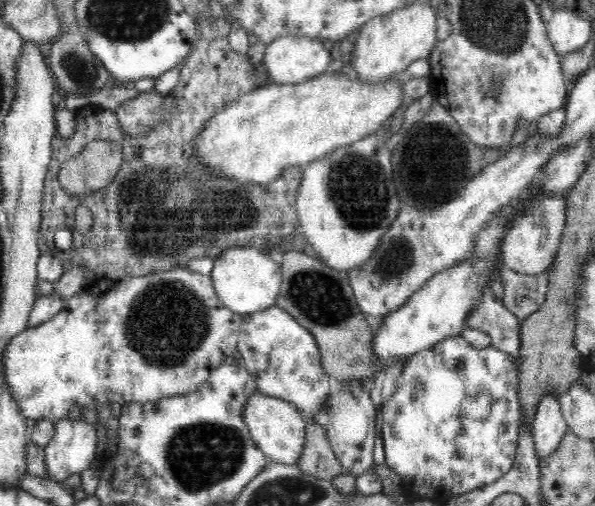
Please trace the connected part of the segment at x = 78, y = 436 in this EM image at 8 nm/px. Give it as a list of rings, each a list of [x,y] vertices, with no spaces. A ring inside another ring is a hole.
[[[57,420],[55,432],[43,450],[50,481],[64,485],[73,474],[80,474],[96,457],[96,426],[84,420]]]

